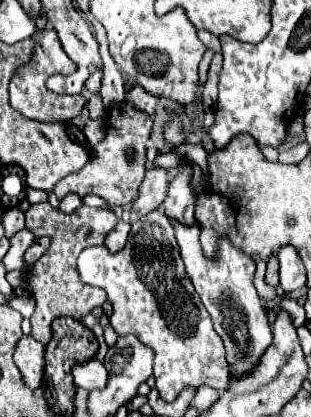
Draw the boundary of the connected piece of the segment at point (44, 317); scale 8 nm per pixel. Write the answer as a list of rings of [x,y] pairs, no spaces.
[[[41,202],[31,204],[29,210],[25,212],[25,218],[29,232],[33,232],[35,236],[51,238],[51,248],[33,264],[33,276],[27,282],[27,290],[37,302],[35,314],[31,316],[31,336],[37,342],[47,344],[51,340],[51,322],[55,318],[59,316],[79,318],[107,302],[107,294],[103,292],[103,288],[89,286],[79,278],[77,258],[85,248],[99,246],[105,242],[107,232],[111,232],[111,228],[115,228],[117,224],[117,216],[109,208],[91,208],[91,206],[81,206],[75,212],[65,214],[61,210],[55,210],[49,202]]]

